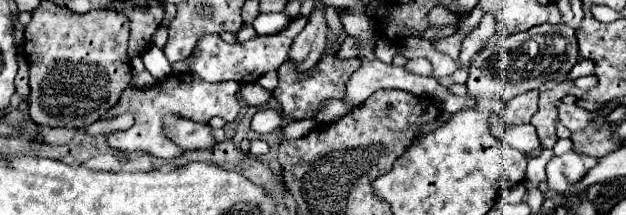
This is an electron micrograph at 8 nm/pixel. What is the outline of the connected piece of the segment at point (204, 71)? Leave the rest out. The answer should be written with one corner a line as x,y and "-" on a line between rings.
296,17
282,31
264,37
256,35
246,43
224,43
218,35
204,35
196,45
198,51
194,53
190,71
210,83
222,83
222,81
236,81
240,85
256,83
264,73
278,69
288,59
290,45
294,37
304,29
306,23
308,23
306,17

